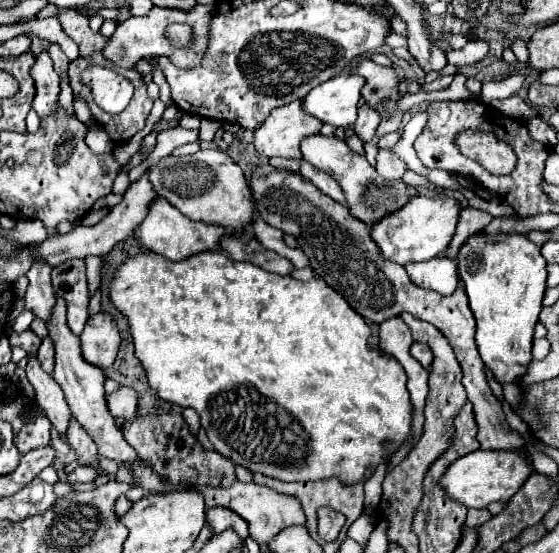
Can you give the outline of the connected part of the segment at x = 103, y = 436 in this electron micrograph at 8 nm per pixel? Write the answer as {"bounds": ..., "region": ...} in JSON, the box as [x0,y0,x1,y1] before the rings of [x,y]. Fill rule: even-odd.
{"bounds":[47,296,189,492],"region":[[[55,296],[55,308],[51,310],[51,320],[47,322],[47,330],[49,336],[55,344],[55,372],[53,378],[55,382],[63,388],[65,400],[69,404],[71,414],[75,416],[75,420],[83,426],[83,430],[93,438],[93,442],[99,448],[99,454],[105,458],[111,458],[115,462],[129,462],[133,472],[135,472],[135,482],[137,486],[149,490],[149,492],[167,492],[167,490],[187,490],[189,486],[179,486],[179,488],[169,488],[163,478],[155,476],[155,472],[151,472],[147,466],[143,466],[139,462],[139,458],[135,456],[135,450],[123,440],[119,426],[115,422],[115,418],[109,414],[107,410],[107,402],[105,402],[105,392],[103,392],[103,384],[105,384],[105,374],[101,368],[91,366],[83,356],[81,356],[81,348],[79,348],[79,338],[75,334],[69,332],[67,328],[67,304]]]}

